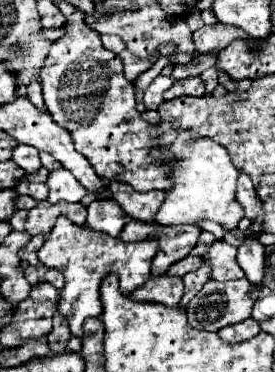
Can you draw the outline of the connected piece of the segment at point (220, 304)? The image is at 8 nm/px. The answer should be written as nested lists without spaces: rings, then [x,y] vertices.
[[[237,279],[237,281],[207,281],[205,287],[199,291],[199,295],[195,295],[195,299],[191,299],[189,307],[187,307],[187,319],[191,323],[191,327],[195,329],[203,329],[203,331],[219,331],[227,325],[235,325],[241,323],[243,319],[251,317],[251,309],[253,303],[259,299],[259,289],[251,287],[251,283],[247,283],[247,279]]]

